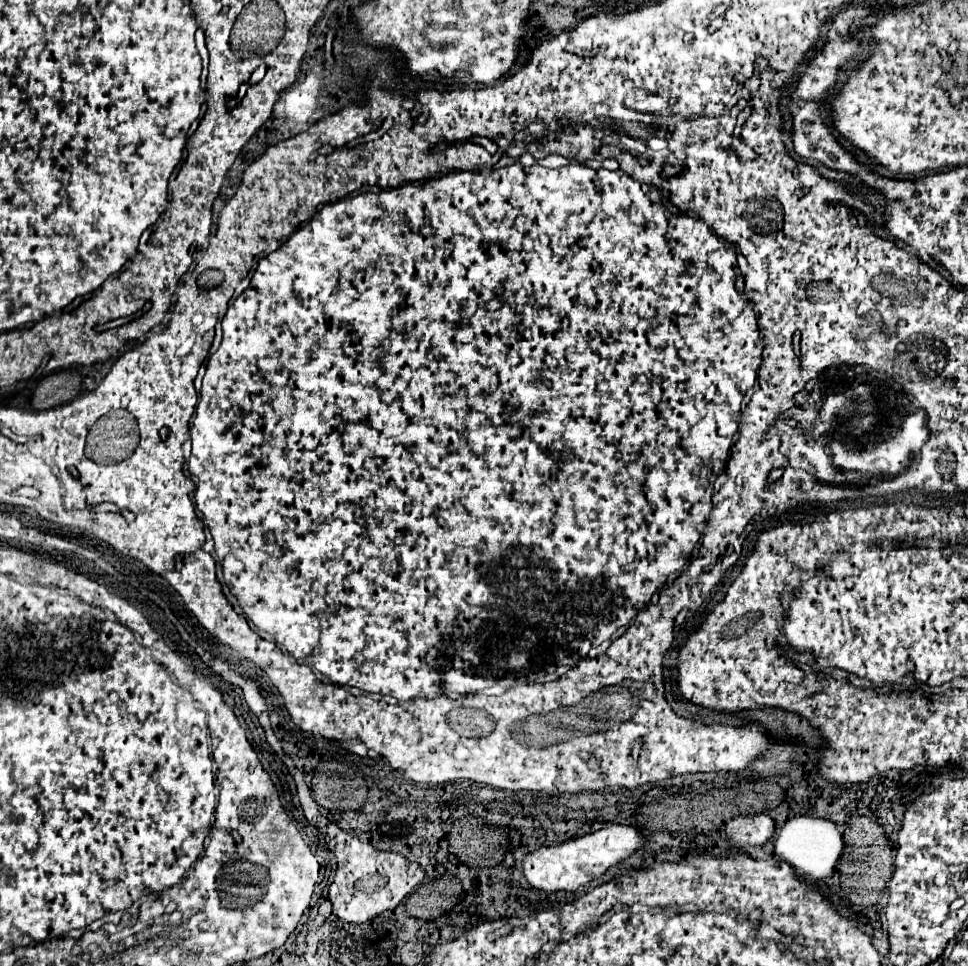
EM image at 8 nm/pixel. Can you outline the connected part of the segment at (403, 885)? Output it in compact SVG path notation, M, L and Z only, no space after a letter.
M335 824L328 826L330 849L337 860L337 870L329 887L328 898L340 921L362 924L382 915L384 911L394 911L424 879L425 872L418 863L408 861L398 853L378 851L370 843L364 843L357 836L352 837L347 831L336 827Z

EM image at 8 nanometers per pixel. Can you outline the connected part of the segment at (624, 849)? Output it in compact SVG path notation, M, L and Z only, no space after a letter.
M610 825L600 831L576 837L572 841L566 841L562 845L550 845L540 847L532 853L528 853L522 859L522 873L530 887L542 889L548 893L554 891L576 891L578 887L590 883L592 879L604 875L604 871L628 855L632 855L638 847L644 845L644 837L634 829L626 825Z

